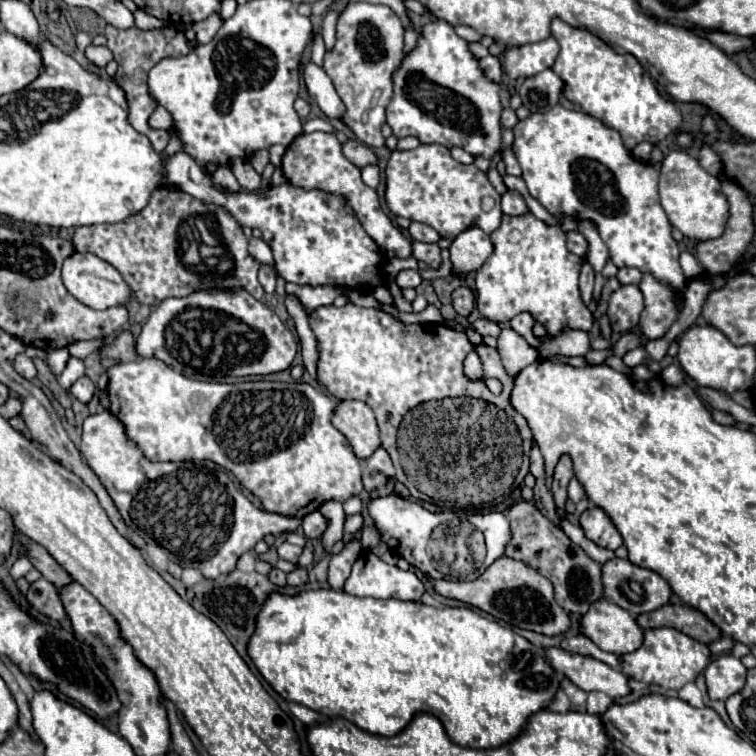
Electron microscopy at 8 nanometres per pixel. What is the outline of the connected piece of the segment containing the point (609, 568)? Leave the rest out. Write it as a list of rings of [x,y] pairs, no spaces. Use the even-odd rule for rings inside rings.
[[[612,558],[610,562],[602,564],[602,586],[606,586],[606,594],[604,598],[618,604],[620,608],[624,608],[626,612],[638,616],[644,612],[652,612],[664,604],[668,604],[668,598],[672,594],[668,582],[656,574],[654,570],[648,568],[640,568],[634,566],[630,560],[622,560],[622,558]]]

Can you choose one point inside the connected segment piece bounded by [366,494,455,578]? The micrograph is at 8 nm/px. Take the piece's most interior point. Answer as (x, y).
(399, 521)

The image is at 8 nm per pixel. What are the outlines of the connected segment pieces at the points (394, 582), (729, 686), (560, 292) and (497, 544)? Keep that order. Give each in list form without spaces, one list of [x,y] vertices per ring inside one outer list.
[[[362,552],[352,566],[344,592],[352,596],[418,600],[424,594],[424,584],[414,572],[390,566],[372,552]]]
[[[722,654],[704,670],[710,700],[726,700],[746,684],[746,668],[732,654]]]
[[[526,212],[522,216],[504,216],[500,228],[490,234],[490,240],[494,244],[494,252],[476,272],[476,306],[484,318],[492,322],[508,322],[516,312],[528,312],[550,336],[560,334],[564,328],[584,332],[592,328],[592,312],[582,302],[578,290],[578,276],[584,260],[566,248],[566,234],[562,228],[550,226],[538,220],[532,212]]]
[[[498,511],[472,513],[468,520],[478,530],[482,530],[486,538],[488,554],[486,554],[484,564],[477,570],[479,574],[482,574],[496,558],[504,556],[506,542],[510,540],[510,524],[508,524],[508,518]]]

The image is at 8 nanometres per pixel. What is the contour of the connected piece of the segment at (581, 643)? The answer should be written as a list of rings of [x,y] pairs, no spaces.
[[[578,634],[578,636],[574,636],[574,638],[564,638],[564,640],[562,640],[562,648],[568,650],[568,652],[574,652],[574,654],[592,656],[592,658],[596,658],[596,660],[602,660],[602,662],[610,664],[612,668],[620,668],[620,656],[600,650],[590,638],[586,638],[586,636],[582,636],[582,634]]]

